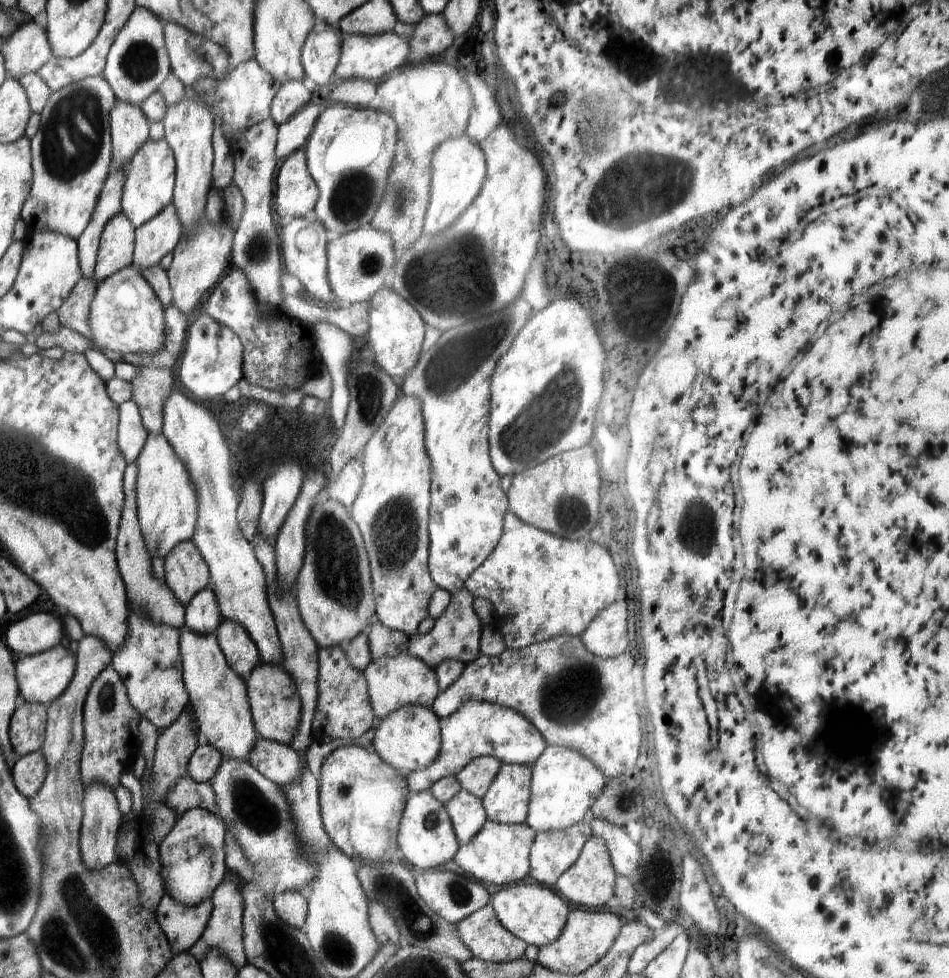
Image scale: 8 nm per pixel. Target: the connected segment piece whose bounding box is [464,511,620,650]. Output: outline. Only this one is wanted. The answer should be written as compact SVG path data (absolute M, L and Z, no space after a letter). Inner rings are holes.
M509 511L503 520L503 534L492 553L466 580L464 587L474 598L482 597L496 606L498 614L504 616L500 634L504 636L507 649L520 650L535 643L548 641L554 636L566 634L580 637L588 624L615 601L619 600L618 574L606 548L594 542L572 542L566 538L538 530L518 519Z

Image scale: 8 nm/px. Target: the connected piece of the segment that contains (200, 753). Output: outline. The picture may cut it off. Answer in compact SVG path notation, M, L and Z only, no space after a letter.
M202 742L188 760L187 777L194 782L209 782L220 767L221 754L212 746Z

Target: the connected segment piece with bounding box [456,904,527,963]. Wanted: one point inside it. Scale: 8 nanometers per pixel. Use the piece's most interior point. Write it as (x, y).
(487, 940)

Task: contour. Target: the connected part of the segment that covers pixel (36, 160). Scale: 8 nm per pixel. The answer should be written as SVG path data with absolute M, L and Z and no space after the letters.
M86 76L83 82L76 82L66 84L62 86L60 90L56 90L53 94L50 94L49 101L46 102L44 109L40 112L40 126L38 126L38 133L34 134L34 137L30 140L31 154L32 154L32 183L30 184L30 192L28 192L28 198L24 200L22 204L20 217L25 223L29 232L33 230L54 230L59 234L66 234L70 238L79 238L85 230L89 227L91 221L93 221L93 215L96 213L100 193L103 189L103 185L109 171L112 170L112 112L114 106L117 105L117 98L114 95L113 88L109 86L109 83L103 78L103 76Z

